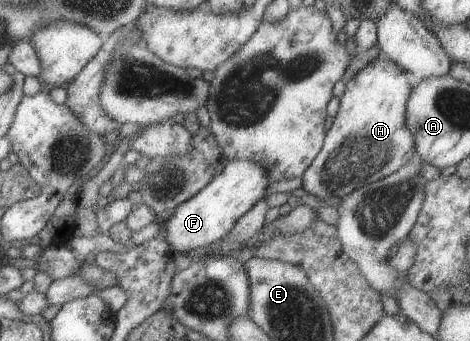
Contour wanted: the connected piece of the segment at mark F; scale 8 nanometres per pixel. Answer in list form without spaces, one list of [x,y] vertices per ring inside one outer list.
[[[244,159],[228,161],[205,187],[173,208],[172,214],[163,224],[168,246],[177,255],[190,255],[191,250],[204,248],[214,241],[224,239],[240,216],[260,197],[264,197],[264,187],[269,183],[267,173],[255,162]]]

